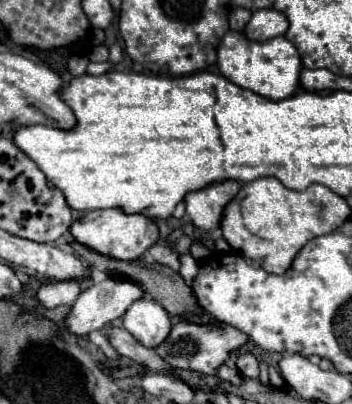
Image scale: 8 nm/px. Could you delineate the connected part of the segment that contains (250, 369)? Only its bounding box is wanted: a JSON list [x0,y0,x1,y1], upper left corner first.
[236,353,260,379]

